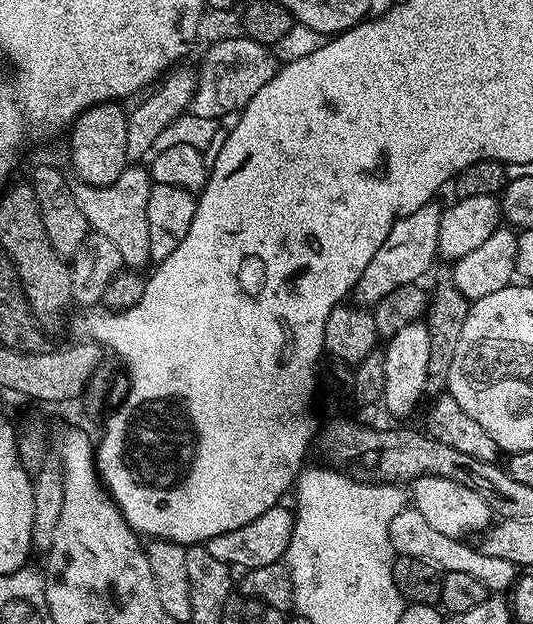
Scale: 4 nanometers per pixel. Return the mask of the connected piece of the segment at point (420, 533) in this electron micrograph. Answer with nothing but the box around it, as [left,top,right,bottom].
[390,507,516,594]

